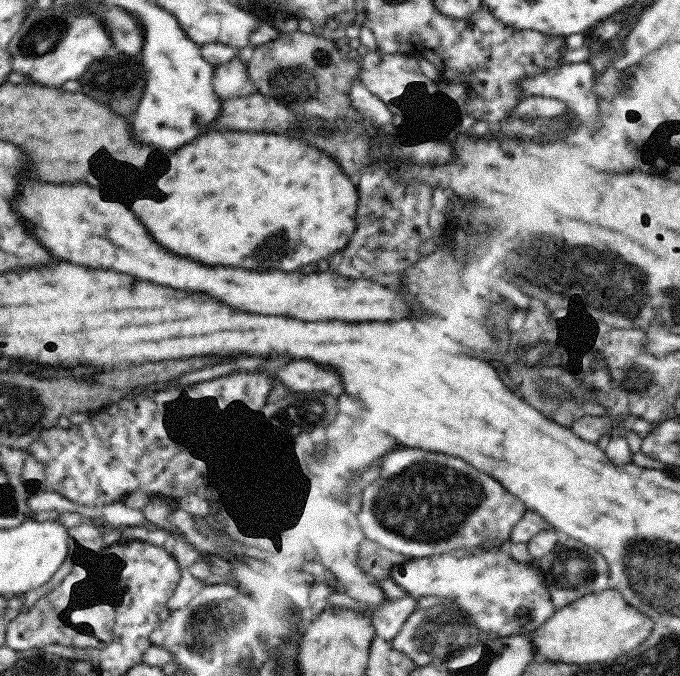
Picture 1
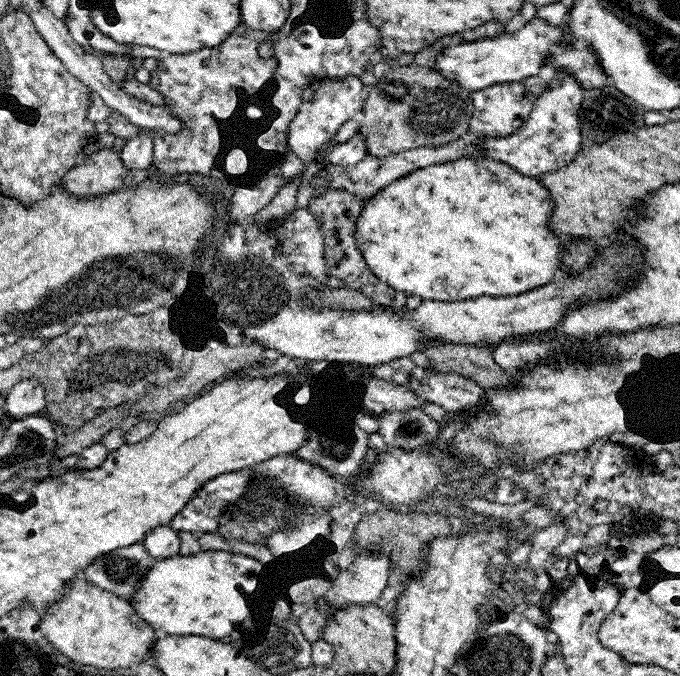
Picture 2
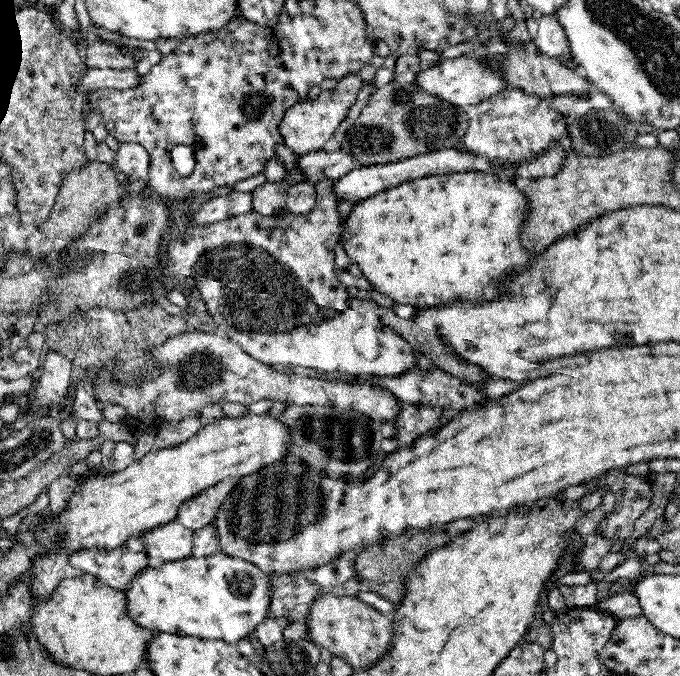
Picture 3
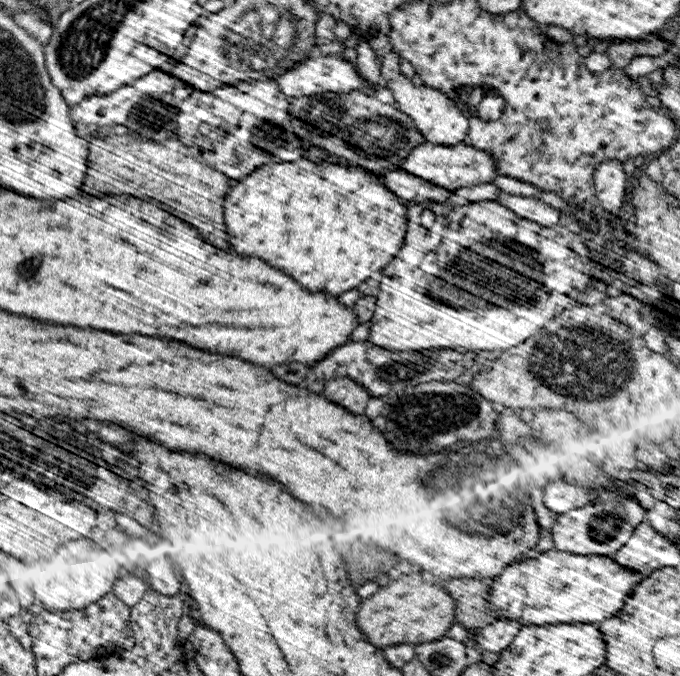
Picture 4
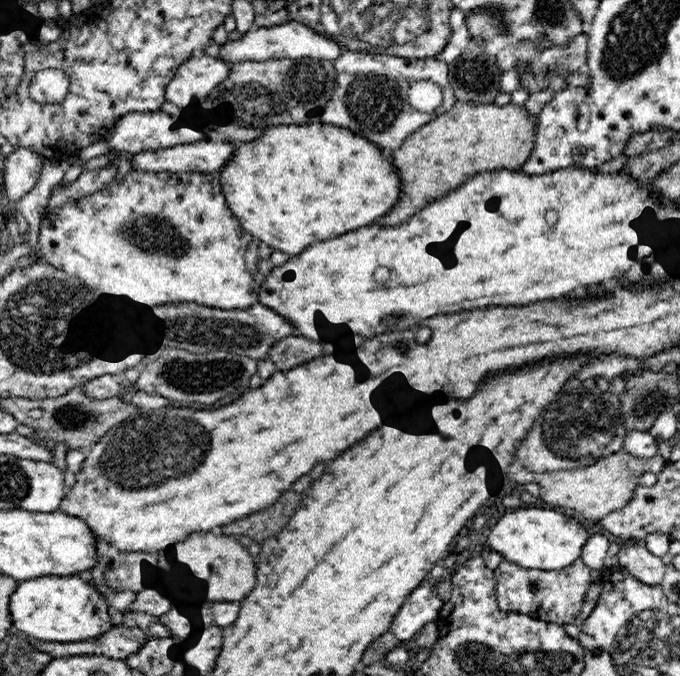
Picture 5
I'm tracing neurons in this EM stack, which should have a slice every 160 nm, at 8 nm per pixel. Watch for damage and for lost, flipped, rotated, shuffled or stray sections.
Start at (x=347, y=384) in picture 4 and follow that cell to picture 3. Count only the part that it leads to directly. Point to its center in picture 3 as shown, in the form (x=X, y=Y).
(x=414, y=420)

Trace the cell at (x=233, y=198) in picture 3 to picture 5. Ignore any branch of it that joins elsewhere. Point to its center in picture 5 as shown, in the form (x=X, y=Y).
(x=91, y=181)

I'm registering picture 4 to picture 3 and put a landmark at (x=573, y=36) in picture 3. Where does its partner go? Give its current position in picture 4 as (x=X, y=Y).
(x=168, y=23)

